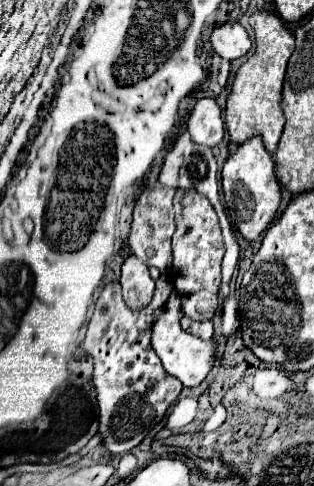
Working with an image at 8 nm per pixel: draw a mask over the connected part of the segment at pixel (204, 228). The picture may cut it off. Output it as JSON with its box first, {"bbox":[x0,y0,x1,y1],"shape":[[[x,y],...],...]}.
{"bbox":[172,191,226,295],"shape":[[[176,191],[174,195],[174,221],[176,221],[176,233],[172,237],[172,253],[174,253],[174,261],[172,261],[172,285],[180,295],[192,295],[194,291],[212,291],[218,293],[220,287],[220,263],[222,257],[226,253],[224,247],[224,239],[222,239],[222,229],[218,223],[218,215],[214,211],[214,207],[210,205],[208,199],[204,199],[204,195],[200,195],[198,191]]]}

